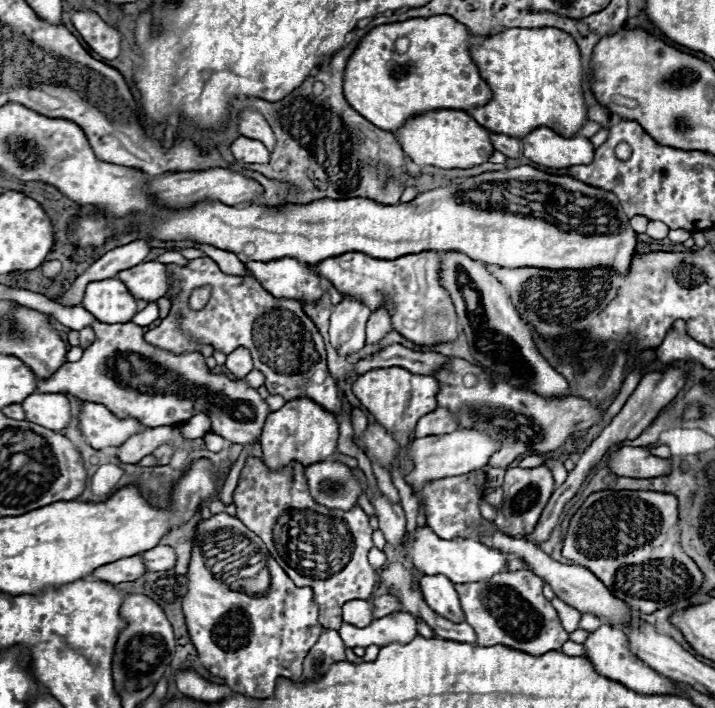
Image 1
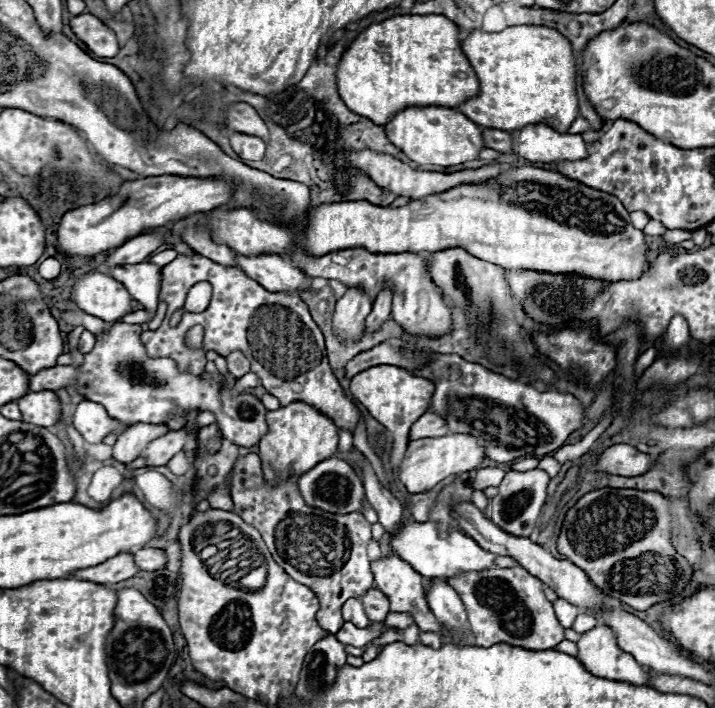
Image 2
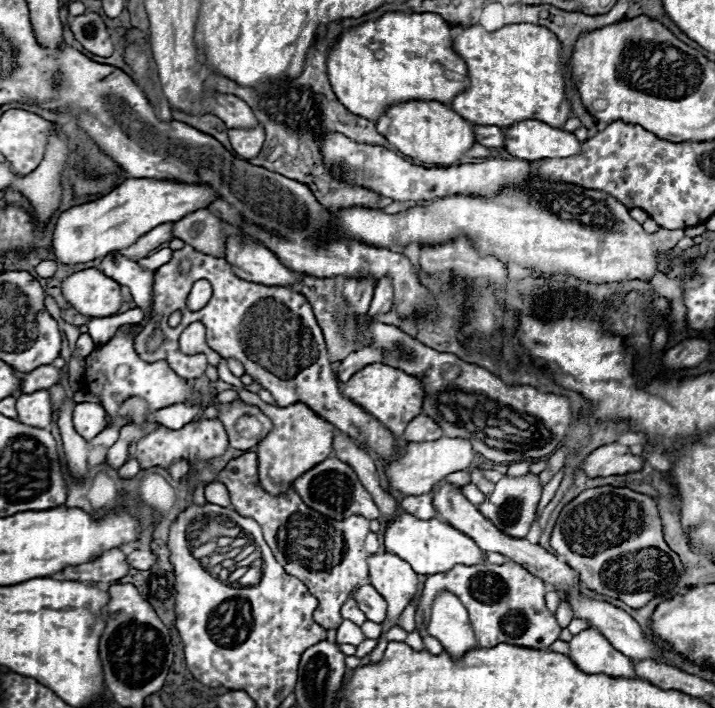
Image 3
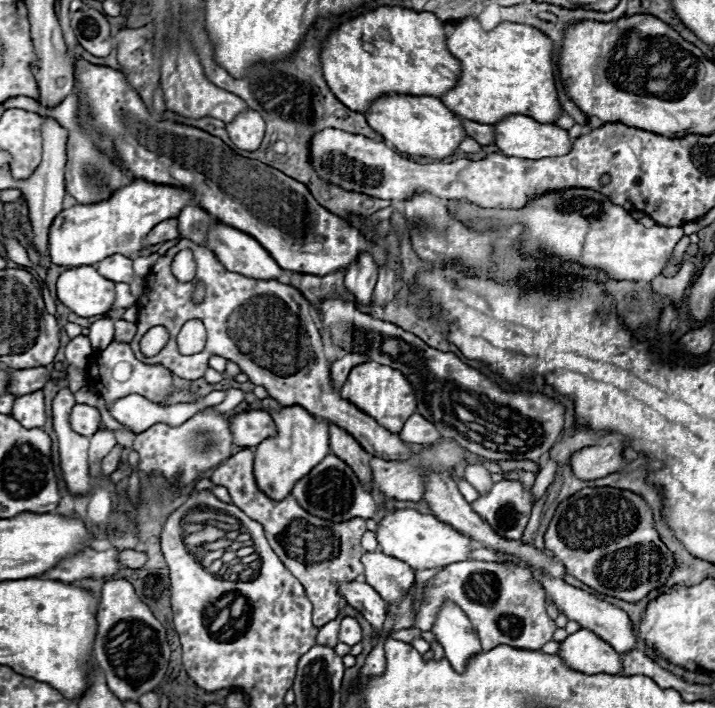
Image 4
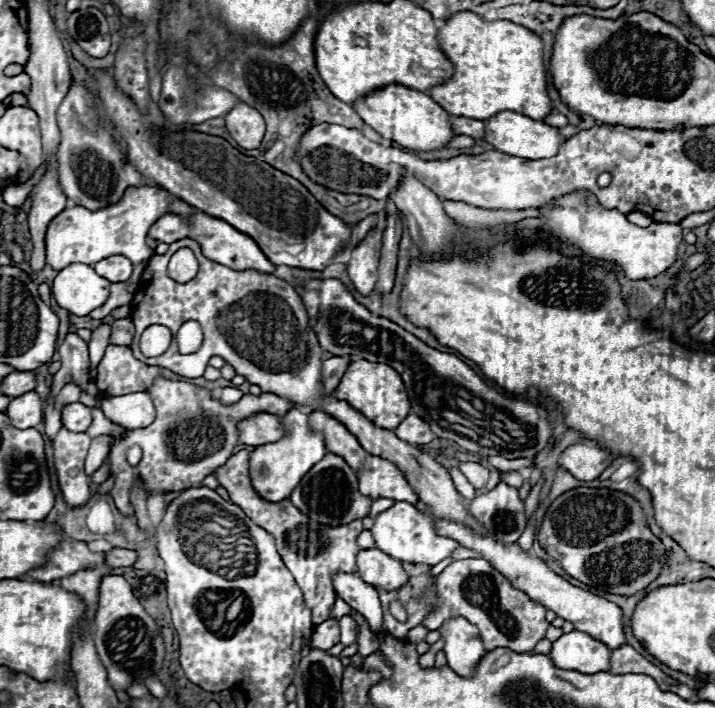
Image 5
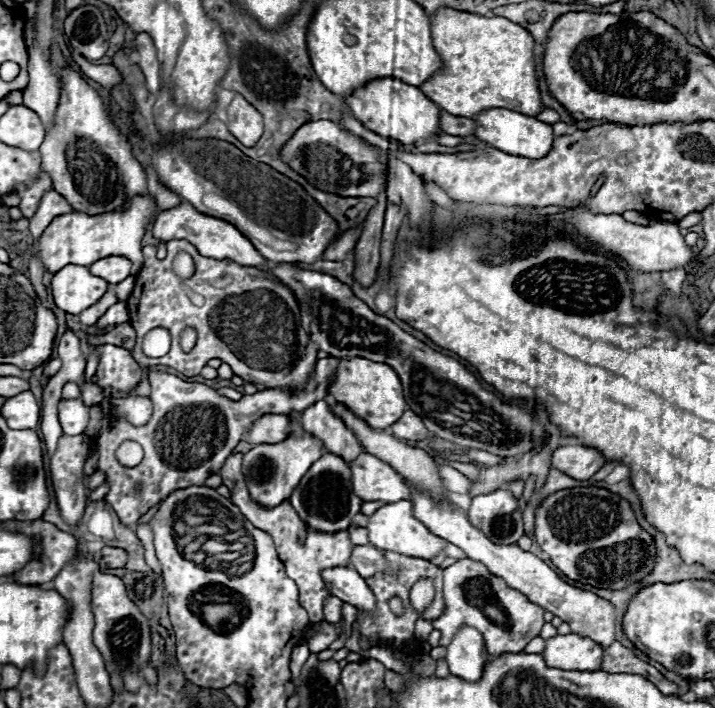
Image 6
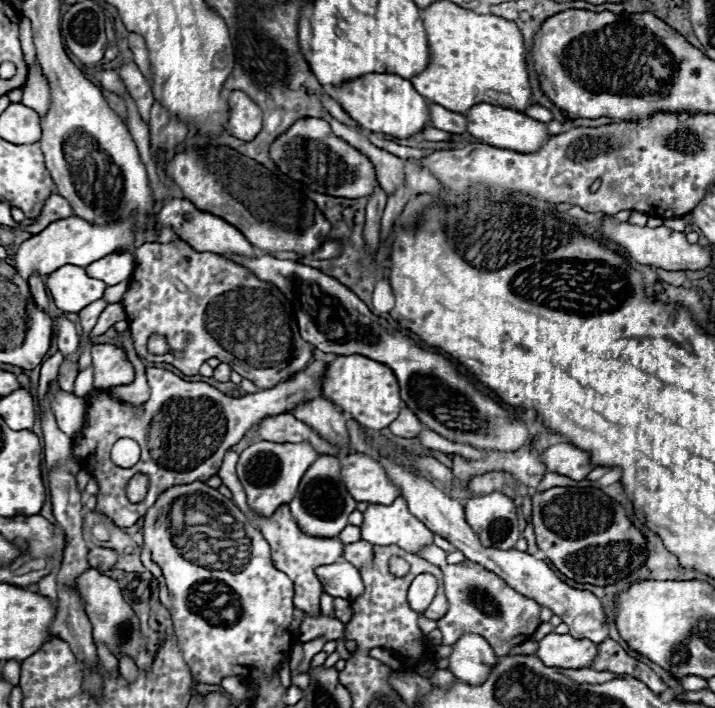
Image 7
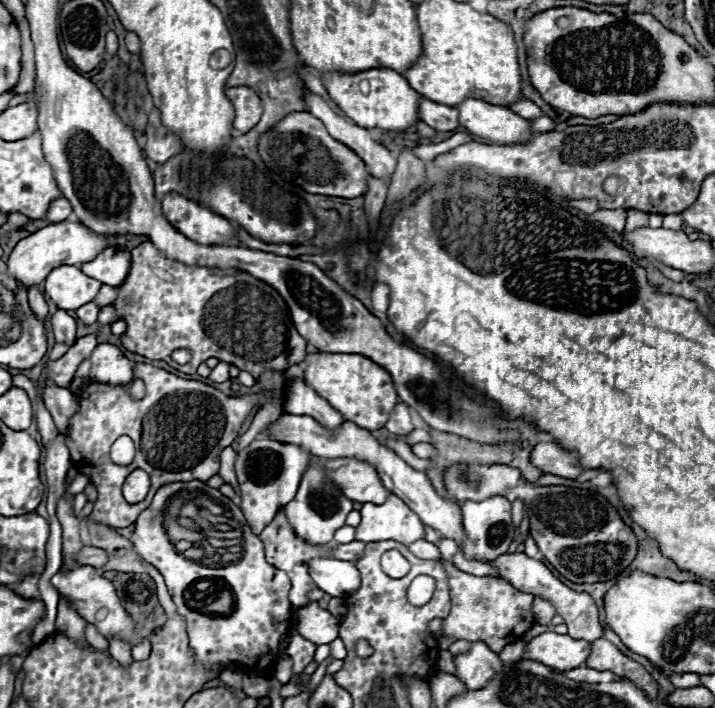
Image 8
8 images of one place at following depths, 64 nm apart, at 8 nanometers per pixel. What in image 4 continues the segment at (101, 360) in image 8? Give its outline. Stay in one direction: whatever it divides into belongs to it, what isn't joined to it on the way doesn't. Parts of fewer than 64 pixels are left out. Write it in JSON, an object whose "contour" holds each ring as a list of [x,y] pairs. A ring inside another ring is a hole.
{"contour":[[[112,340],[112,344],[92,360],[92,364],[88,366],[88,384],[106,400],[106,406],[112,406],[118,398],[124,398],[128,394],[140,394],[154,404],[160,404],[176,390],[172,372],[168,368],[164,368],[162,364],[142,364],[140,360],[136,360],[130,344],[118,340]]]}

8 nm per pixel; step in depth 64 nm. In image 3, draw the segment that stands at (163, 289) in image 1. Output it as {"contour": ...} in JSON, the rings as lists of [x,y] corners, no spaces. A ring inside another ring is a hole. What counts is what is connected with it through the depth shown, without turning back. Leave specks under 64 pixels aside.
{"contour":[[[108,254],[102,264],[100,270],[110,276],[112,280],[116,280],[118,284],[126,286],[134,298],[134,302],[138,304],[138,308],[144,310],[144,322],[140,326],[146,326],[152,318],[152,304],[154,304],[154,270],[144,270],[138,262],[126,260],[122,256],[116,254]]]}

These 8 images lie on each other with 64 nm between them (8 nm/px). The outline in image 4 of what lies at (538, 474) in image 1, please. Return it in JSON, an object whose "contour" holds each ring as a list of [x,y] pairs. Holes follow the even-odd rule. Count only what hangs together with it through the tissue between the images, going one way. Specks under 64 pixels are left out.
{"contour":[[[500,480],[488,494],[472,504],[500,536],[520,540],[532,512],[532,488],[524,488],[520,480]]]}

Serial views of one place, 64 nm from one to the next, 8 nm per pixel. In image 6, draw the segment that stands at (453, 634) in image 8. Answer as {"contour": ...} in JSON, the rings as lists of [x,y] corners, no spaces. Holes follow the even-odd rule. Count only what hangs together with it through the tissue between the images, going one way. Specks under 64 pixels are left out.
{"contour":[[[464,558],[444,570],[442,576],[444,610],[432,620],[432,626],[442,632],[440,646],[448,646],[454,632],[466,624],[484,636],[486,650],[492,656],[502,652],[522,652],[534,638],[540,636],[544,622],[544,608],[530,602],[522,592],[510,588],[500,576],[494,576],[482,562]]]}

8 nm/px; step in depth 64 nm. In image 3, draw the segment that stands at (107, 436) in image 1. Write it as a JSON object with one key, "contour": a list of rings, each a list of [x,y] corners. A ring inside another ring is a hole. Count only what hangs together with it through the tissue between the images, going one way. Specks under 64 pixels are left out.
{"contour":[[[94,402],[76,404],[76,408],[74,408],[74,428],[86,440],[96,438],[104,428],[108,428],[106,410],[102,408],[102,404],[94,404]]]}

